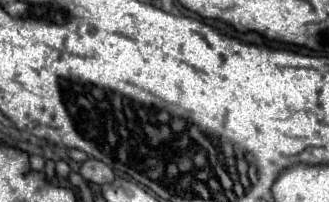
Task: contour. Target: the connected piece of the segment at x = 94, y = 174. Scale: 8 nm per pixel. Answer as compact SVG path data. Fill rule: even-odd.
M88 158L80 166L80 174L90 184L110 184L116 178L114 176L114 170L110 166L106 166L104 162L96 160L96 158Z

